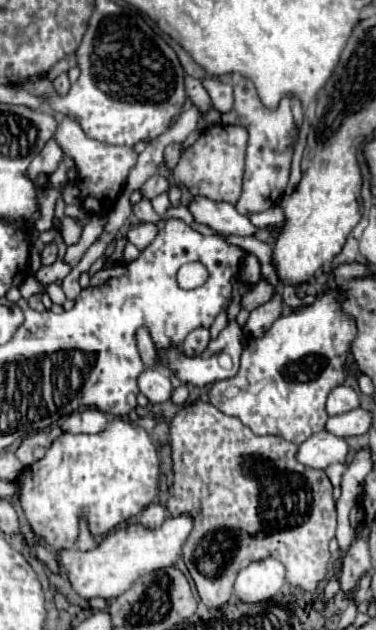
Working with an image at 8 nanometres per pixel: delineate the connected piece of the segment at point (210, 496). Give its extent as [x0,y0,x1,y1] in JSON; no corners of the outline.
[168,401,336,607]

